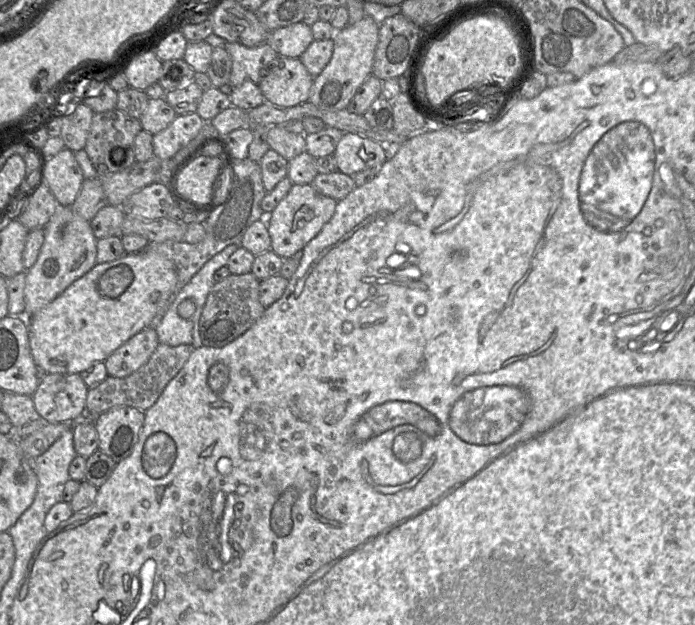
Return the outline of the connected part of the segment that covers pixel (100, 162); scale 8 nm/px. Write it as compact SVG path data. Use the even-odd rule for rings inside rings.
M117 108L93 114L84 150L97 175L122 171L135 162L134 140L141 130L139 119L131 117Z

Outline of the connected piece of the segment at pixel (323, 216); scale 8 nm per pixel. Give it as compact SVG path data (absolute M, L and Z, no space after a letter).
M294 184L276 208L265 217L271 238L271 250L282 259L302 251L332 218L338 201L318 193L312 184Z

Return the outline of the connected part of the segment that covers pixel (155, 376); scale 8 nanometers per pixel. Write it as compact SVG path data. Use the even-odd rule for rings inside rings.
M159 343L149 360L124 378L109 376L100 384L90 387L86 398L86 413L95 417L113 407L129 406L148 410L157 401L167 384L182 369L194 347L192 344L169 346Z

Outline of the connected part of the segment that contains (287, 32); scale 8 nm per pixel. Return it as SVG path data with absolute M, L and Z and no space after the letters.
M303 21L269 33L269 43L279 56L299 58L314 41L311 27Z

